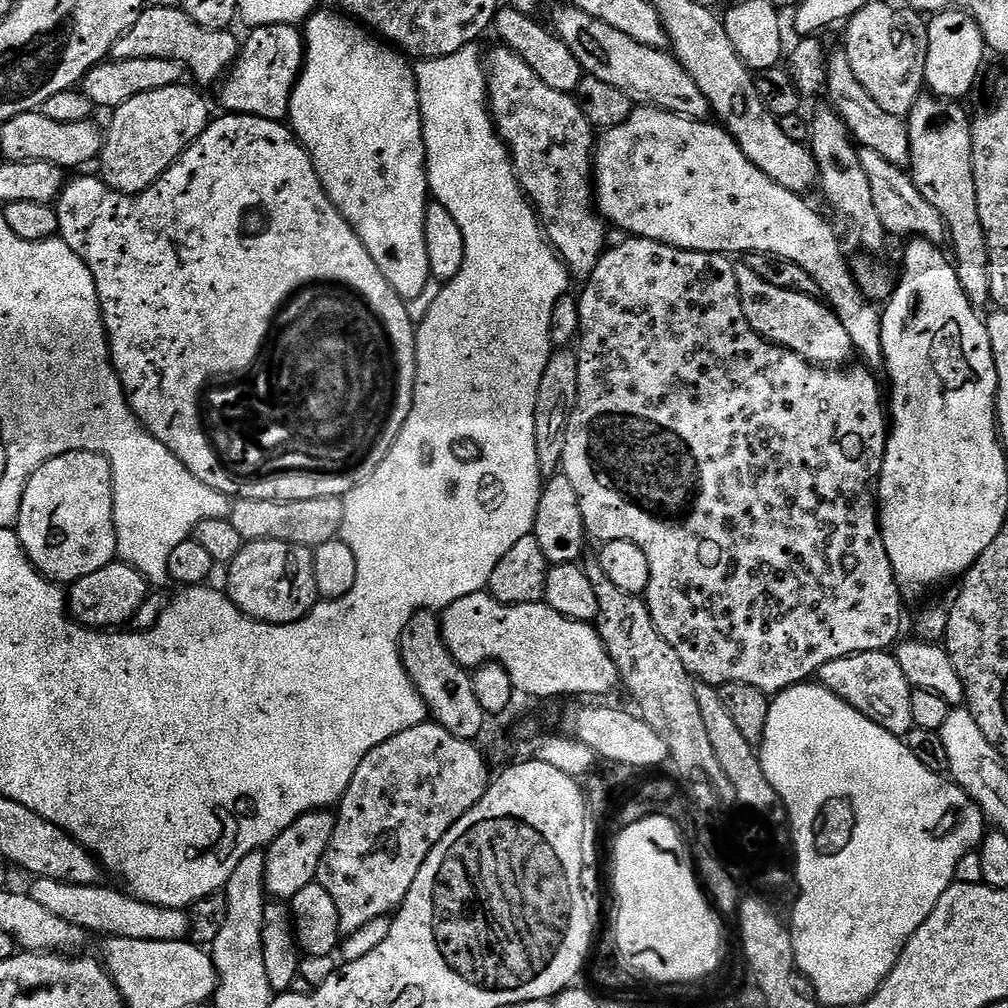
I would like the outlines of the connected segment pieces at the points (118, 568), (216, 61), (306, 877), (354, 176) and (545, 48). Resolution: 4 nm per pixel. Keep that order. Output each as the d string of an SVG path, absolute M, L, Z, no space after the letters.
M113 562L86 574L86 578L75 580L66 592L68 615L85 628L97 630L120 630L138 614L142 602L150 594L150 581L136 568L123 562Z
M148 6L141 12L138 22L134 22L134 26L130 26L130 30L126 30L122 38L118 38L118 42L112 48L112 56L118 60L170 58L184 65L197 85L212 83L215 85L231 69L240 54L242 44L239 39L236 41L234 33L232 30L219 32L198 26L185 14L183 7Z
M331 811L307 812L302 814L266 849L266 874L264 875L265 893L273 901L290 902L298 890L316 883L318 862L322 862L322 854L330 846L330 838L336 825L335 815Z
M317 10L303 25L306 63L292 89L286 116L314 162L330 202L358 234L394 294L407 302L432 279L430 254L426 254L428 155L416 73L395 47L381 42L355 19L332 12Z
M511 6L501 7L496 13L494 33L496 32L497 38L500 39L497 41L514 54L518 54L518 58L522 58L522 62L526 62L526 66L530 66L530 70L534 70L534 74L538 74L538 78L542 78L542 82L550 86L550 90L575 93L586 73L578 58L570 54L566 42L559 40L545 25L544 28L529 13L519 12Z

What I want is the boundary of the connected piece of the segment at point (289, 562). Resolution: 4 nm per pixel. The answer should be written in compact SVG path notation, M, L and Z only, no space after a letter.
M250 540L244 548L227 565L228 588L226 594L252 620L264 620L267 624L293 624L308 615L310 609L318 603L314 586L314 566L312 565L313 549L294 546L290 542L273 540Z

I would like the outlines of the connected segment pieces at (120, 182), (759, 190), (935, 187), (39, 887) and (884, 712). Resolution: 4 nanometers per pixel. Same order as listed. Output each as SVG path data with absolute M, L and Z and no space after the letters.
M188 82L166 86L162 90L150 90L150 94L138 94L138 98L130 98L130 102L118 106L111 113L112 121L108 128L106 124L104 148L98 157L98 175L108 187L127 196L137 196L139 192L145 192L208 129L208 104L204 101L203 94L195 90L200 91Z
M633 107L630 118L626 118L622 126L607 129L597 139L594 149L594 203L597 212L613 229L621 228L632 238L653 240L691 252L761 252L798 262L798 266L818 282L820 296L838 322L846 326L855 355L861 356L869 369L883 369L881 309L867 300L857 286L849 257L844 257L844 248L835 230L804 199L801 193L786 190L786 186L778 186L778 182L766 178L766 174L742 154L727 128L708 120L691 120L661 108Z
M922 94L909 110L906 123L910 134L910 175L914 186L942 214L947 235L952 236L952 252L962 290L974 306L988 304L990 270L988 243L978 218L978 190L974 190L972 165L972 120L963 103L942 96Z
M36 878L31 881L30 894L38 906L50 910L50 914L58 914L62 922L70 922L84 929L85 933L104 932L108 936L118 938L142 938L150 942L174 942L187 940L189 913L183 908L163 908L154 906L145 900L137 900L127 891L119 892L116 888L104 888L100 884L90 886L74 886L66 882L58 882L54 878Z
M891 651L859 652L846 658L834 658L834 662L826 662L826 666L820 668L818 680L838 694L838 698L854 706L858 714L870 718L870 722L878 722L882 730L890 730L890 734L904 738L913 729L910 698L914 689Z

